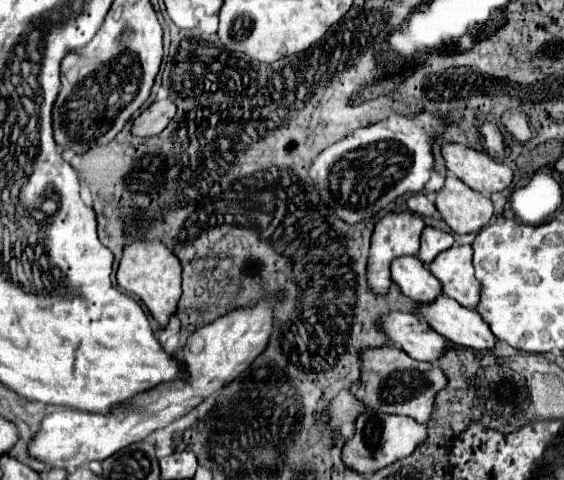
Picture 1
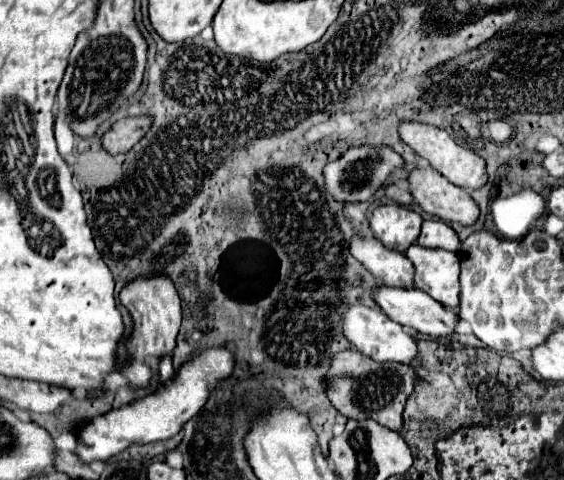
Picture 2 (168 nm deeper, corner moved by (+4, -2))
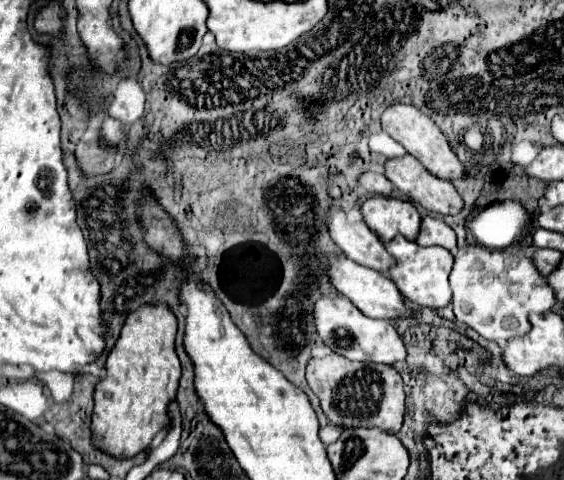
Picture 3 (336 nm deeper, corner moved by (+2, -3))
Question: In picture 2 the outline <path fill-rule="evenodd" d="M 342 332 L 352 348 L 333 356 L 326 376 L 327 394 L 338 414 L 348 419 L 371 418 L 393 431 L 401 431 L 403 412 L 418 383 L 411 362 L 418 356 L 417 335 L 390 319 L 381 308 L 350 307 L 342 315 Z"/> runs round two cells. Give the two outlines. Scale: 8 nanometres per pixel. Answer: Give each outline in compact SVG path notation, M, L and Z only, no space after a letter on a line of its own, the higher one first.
M365 305L350 307L342 315L342 332L352 348L379 362L410 364L418 356L417 335L410 328L390 319L381 308Z
M354 348L340 351L333 356L326 376L327 394L338 414L348 419L371 418L393 431L401 431L403 412L409 396L418 383L418 375L412 364L379 362L361 354Z

